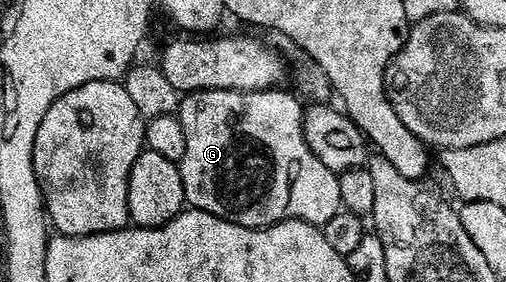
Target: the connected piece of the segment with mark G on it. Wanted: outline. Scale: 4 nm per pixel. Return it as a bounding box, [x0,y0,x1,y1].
[179,89,341,228]

